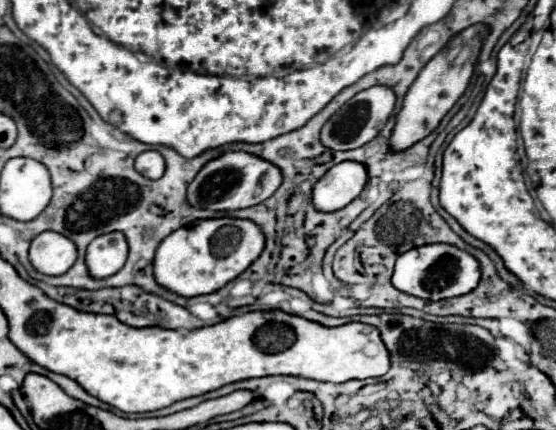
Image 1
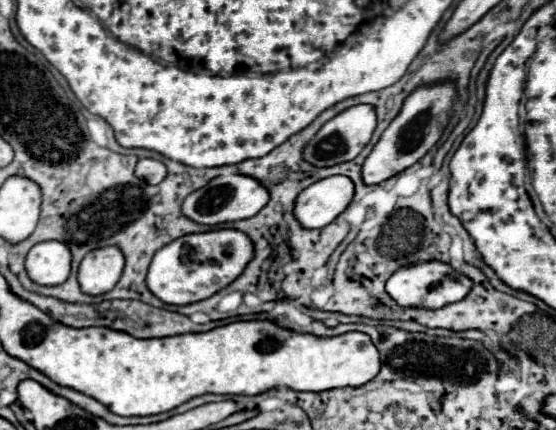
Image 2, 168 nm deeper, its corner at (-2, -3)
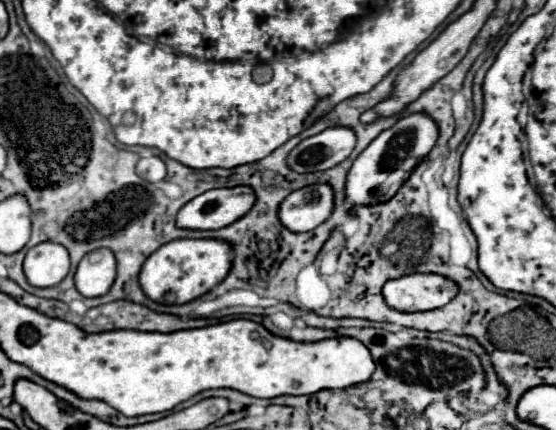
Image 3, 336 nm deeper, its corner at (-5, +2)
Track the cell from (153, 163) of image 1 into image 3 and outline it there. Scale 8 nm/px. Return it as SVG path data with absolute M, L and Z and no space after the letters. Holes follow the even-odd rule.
M144 157L136 165L136 173L150 183L158 183L166 177L166 165L160 157Z

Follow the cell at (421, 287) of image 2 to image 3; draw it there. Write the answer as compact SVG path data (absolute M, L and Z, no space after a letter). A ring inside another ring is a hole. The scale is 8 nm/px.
M404 275L400 279L392 279L384 285L382 295L388 307L414 313L414 311L430 311L444 307L458 293L456 283L444 279L442 275Z

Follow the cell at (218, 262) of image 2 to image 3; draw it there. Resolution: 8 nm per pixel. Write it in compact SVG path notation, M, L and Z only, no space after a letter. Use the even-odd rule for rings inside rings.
M176 239L162 245L146 259L146 265L142 265L140 273L140 287L152 301L164 305L188 303L208 293L216 283L220 283L230 271L230 261L232 261L232 249L230 243L226 241Z

